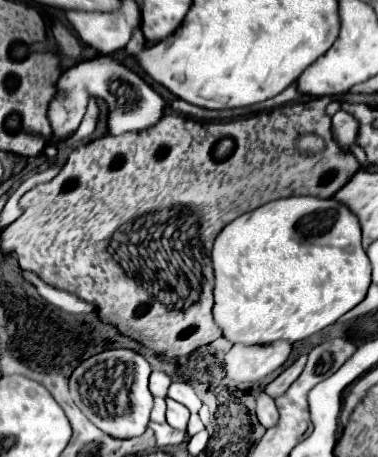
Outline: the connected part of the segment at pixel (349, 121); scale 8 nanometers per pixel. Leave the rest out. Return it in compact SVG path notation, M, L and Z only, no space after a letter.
M336 112L332 116L332 136L340 142L340 146L352 150L358 136L358 120L348 112Z

